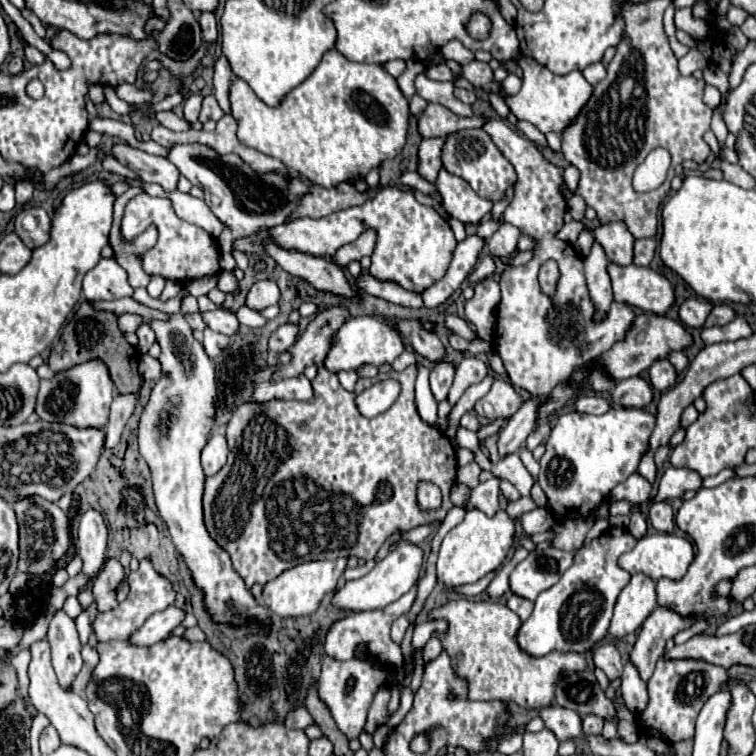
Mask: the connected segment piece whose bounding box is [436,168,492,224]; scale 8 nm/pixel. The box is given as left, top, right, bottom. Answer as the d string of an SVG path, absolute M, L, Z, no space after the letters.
M446 168L438 172L436 188L442 194L444 210L464 224L478 224L486 214L490 214L492 202L480 198L466 180L446 172Z

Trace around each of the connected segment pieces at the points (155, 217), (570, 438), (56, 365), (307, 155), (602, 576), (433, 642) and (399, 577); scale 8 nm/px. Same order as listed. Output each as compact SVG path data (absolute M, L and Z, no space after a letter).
M140 192L126 204L126 212L124 212L124 220L122 220L122 234L124 234L124 238L132 240L134 236L142 234L150 226L156 226L158 242L152 250L148 250L142 256L142 264L148 274L160 274L168 280L176 280L176 282L184 284L194 278L202 278L202 276L220 272L220 266L218 266L220 250L218 250L218 244L214 242L214 238L208 232L204 232L202 228L180 220L176 216L170 200L154 198L154 196L148 196L146 192Z
M612 406L608 414L594 416L582 412L568 412L562 414L552 428L552 434L546 444L546 452L540 458L540 486L548 496L548 510L556 520L570 520L570 518L586 518L592 510L602 504L602 500L610 494L610 490L624 482L632 472L638 470L642 456L646 454L650 434L654 430L656 418L642 408L622 408Z
M82 302L80 308L74 312L72 320L64 326L62 336L58 344L52 348L48 366L54 372L62 372L66 368L74 368L74 364L82 364L86 360L102 360L108 366L110 378L114 380L114 386L120 394L138 394L142 388L142 376L138 372L138 360L140 354L134 346L130 346L124 340L124 334L120 332L116 324L116 314L112 312L96 312L88 302Z
M334 48L322 56L316 70L300 86L296 86L278 108L270 108L258 100L254 90L240 78L236 78L230 86L230 104L232 116L238 122L240 142L280 160L286 168L324 188L332 188L340 182L362 180L372 168L378 168L384 160L394 158L404 148L408 136L408 100L398 88L396 78L378 64L350 62Z
M610 528L576 552L574 564L562 574L560 582L536 598L532 616L516 632L518 646L530 656L550 652L590 652L608 634L612 610L618 594L630 582L630 574L618 566L618 558L632 550L636 538L626 528Z
M430 638L428 640L428 644L426 644L426 648L424 648L424 652L422 652L422 658L424 658L424 664L428 664L430 660L436 660L438 656L440 656L440 652L442 652L442 644L438 642L438 638Z
M400 540L392 552L388 552L386 558L378 560L372 572L362 576L360 580L346 582L334 596L334 606L352 610L352 612L362 612L362 610L376 610L384 608L386 604L398 600L402 594L406 594L418 580L420 570L424 564L424 550L418 544L412 544L408 540Z

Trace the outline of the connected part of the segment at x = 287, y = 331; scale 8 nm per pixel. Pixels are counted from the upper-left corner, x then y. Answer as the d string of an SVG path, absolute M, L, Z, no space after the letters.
M292 324L280 326L280 328L270 336L270 352L274 352L274 354L286 352L286 350L294 344L296 338L298 338L298 326L292 326Z

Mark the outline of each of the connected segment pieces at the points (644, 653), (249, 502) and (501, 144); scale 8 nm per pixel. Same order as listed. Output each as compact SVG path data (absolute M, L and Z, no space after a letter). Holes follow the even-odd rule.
M654 608L648 620L642 624L630 660L638 668L642 680L648 680L654 672L656 660L664 652L668 638L674 638L678 632L694 624L694 616L678 616L672 608Z
M408 366L406 370L402 372L388 372L388 374L378 374L376 378L360 378L358 384L356 384L356 390L364 390L380 380L386 380L386 378L396 378L400 384L402 384L402 392L400 392L400 398L394 402L394 406L390 410L386 410L384 414L376 416L376 418L364 418L356 404L354 404L354 394L352 392L346 392L340 382L338 382L338 376L334 372L326 372L326 368L318 368L318 374L316 378L312 380L312 388L314 388L314 400L312 402L286 402L286 400L270 400L270 402L264 402L264 404L256 404L256 402L246 402L242 406L238 406L238 410L232 414L228 426L226 426L226 438L228 438L228 448L230 448L230 454L228 454L228 462L224 464L224 468L214 474L214 476L208 476L206 478L206 484L204 484L204 498L202 498L202 504L204 504L204 524L206 524L206 530L210 532L210 536L216 540L216 544L220 548L224 548L230 558L232 558L232 566L234 570L244 578L246 586L250 588L252 584L266 584L270 580L274 580L276 576L280 576L284 570L290 570L302 562L310 562L310 560L334 560L334 558L346 558L346 556L356 556L356 558L362 558L366 560L368 564L376 558L380 546L384 544L384 540L396 532L396 530L412 530L420 524L426 524L430 520L444 520L446 512L452 508L452 502L450 502L450 488L454 486L456 482L456 450L454 446L450 444L450 440L436 428L436 426L430 426L426 424L420 416L418 416L418 410L416 410L416 404L414 404L414 382L416 382L416 366ZM418 482L432 482L434 486L440 488L442 492L442 504L438 510L422 510L418 506L418 500L416 500L416 486Z
M488 118L484 130L492 136L494 144L518 172L514 198L502 220L514 224L522 234L528 234L534 240L532 260L524 266L508 266L502 272L502 300L498 306L496 336L492 344L500 354L514 386L524 388L530 394L548 394L560 380L566 380L576 366L586 364L590 358L602 356L602 352L608 352L618 340L624 340L636 314L628 304L614 302L604 322L592 322L594 306L588 296L582 258L568 242L556 238L556 232L564 226L566 214L566 198L560 190L564 168L548 162L534 142L514 132L502 120ZM550 258L558 262L562 272L554 298L544 296L538 286L538 268Z

